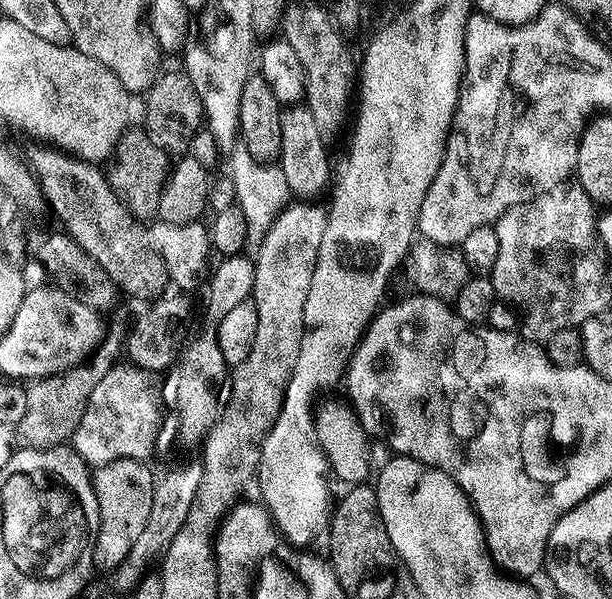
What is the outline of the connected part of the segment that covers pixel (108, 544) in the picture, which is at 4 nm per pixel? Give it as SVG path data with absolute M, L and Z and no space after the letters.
M119 459L98 466L92 472L95 497L101 510L99 529L93 541L93 562L98 568L120 567L151 517L155 475L148 465L148 462L139 459Z

